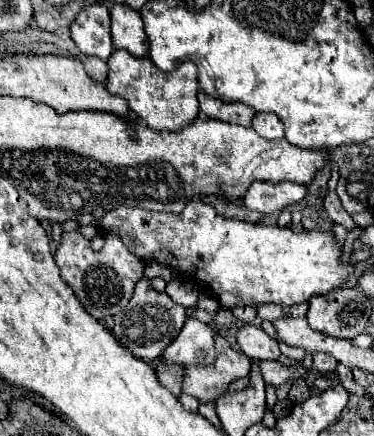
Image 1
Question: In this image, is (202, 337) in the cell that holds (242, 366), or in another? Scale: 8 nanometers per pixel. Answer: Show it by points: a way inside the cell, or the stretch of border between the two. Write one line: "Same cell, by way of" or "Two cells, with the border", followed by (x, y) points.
Two cells, with the border (184, 366), (191, 364), (207, 365), (213, 362), (215, 358), (215, 349), (213, 348), (213, 338), (215, 332)

